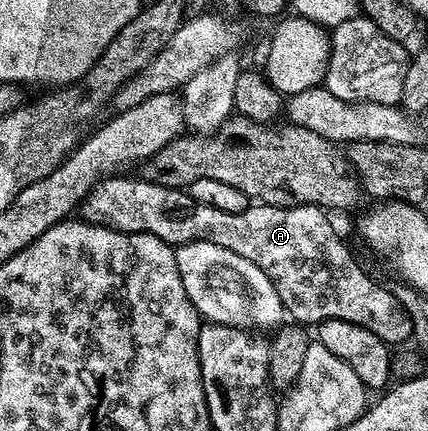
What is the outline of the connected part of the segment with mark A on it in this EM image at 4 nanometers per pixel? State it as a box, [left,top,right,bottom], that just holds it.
[80,177,412,345]

